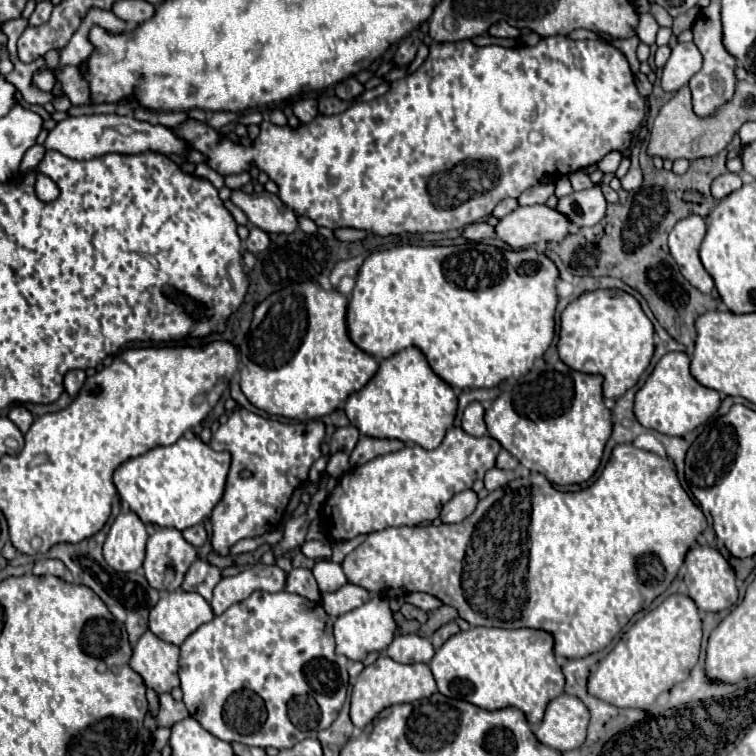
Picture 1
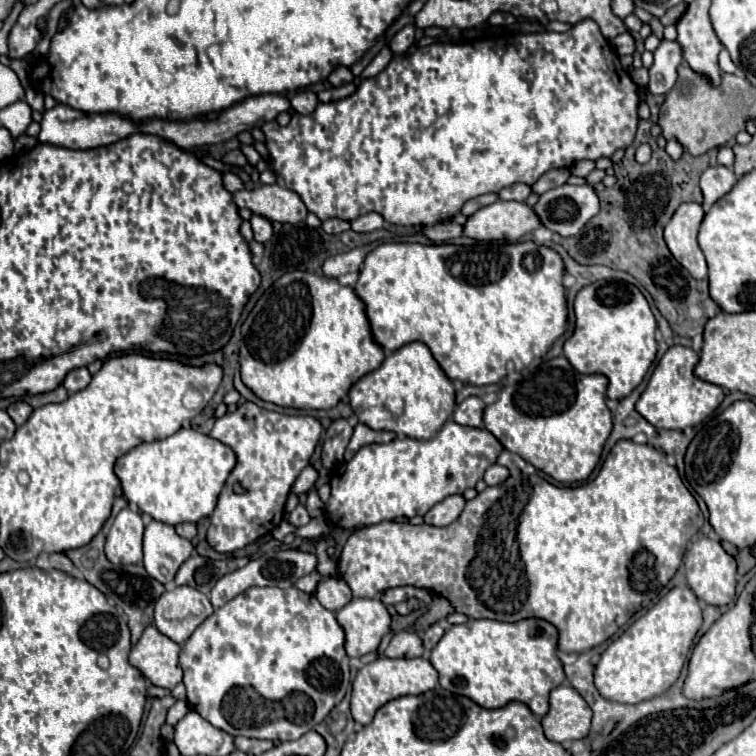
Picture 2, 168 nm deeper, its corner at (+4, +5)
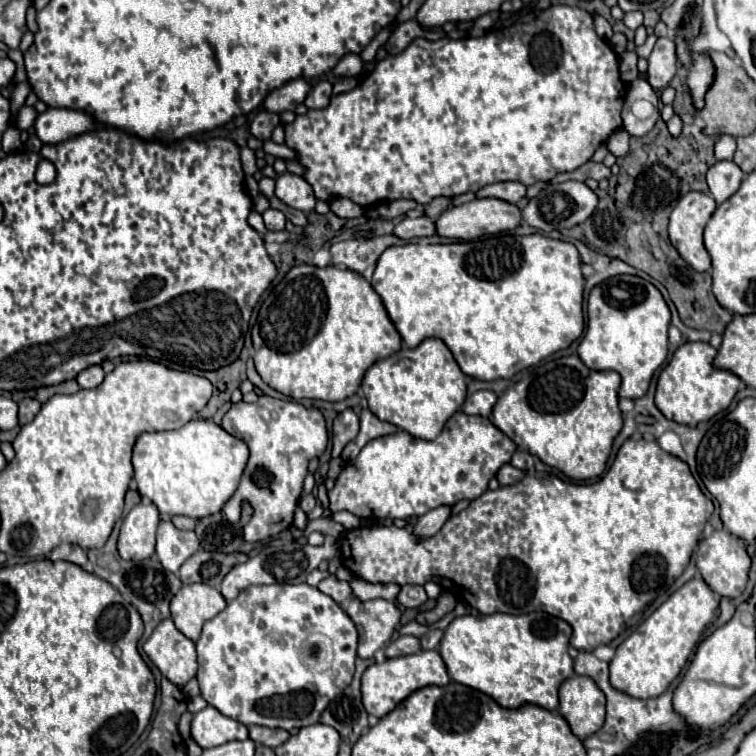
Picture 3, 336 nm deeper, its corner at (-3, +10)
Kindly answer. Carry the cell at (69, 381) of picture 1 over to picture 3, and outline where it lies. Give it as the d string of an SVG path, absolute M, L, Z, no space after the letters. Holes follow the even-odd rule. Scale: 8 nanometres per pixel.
M91 366L91 368L85 368L85 372L81 372L77 378L77 384L81 388L95 388L103 382L103 370L101 366Z

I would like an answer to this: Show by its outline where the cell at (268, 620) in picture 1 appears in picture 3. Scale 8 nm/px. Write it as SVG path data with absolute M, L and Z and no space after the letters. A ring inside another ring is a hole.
M273 584L249 586L227 604L213 620L203 626L197 646L197 682L201 696L221 714L245 724L267 728L305 728L319 722L321 712L353 680L357 658L357 628L353 620L327 594L309 584ZM311 634L321 634L333 644L333 658L327 668L309 668L301 658L301 644Z

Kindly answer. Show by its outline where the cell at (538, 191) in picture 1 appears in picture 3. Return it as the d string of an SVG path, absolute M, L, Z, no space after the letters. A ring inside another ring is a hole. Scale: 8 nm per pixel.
M497 182L497 184L485 186L477 192L479 198L499 198L499 200L505 200L511 204L517 204L525 194L527 194L527 188L517 182Z

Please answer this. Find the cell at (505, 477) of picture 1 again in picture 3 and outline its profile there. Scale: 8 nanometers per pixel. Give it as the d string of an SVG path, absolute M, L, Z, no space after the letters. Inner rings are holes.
M503 464L503 466L499 468L499 472L497 472L497 480L499 480L501 486L505 486L505 484L515 484L521 476L523 476L523 472L517 470L517 468L513 468L511 464Z

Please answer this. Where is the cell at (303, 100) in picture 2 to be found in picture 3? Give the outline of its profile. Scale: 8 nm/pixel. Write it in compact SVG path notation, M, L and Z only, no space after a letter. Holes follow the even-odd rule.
M317 82L313 86L313 92L309 92L309 96L305 98L305 106L307 108L325 108L329 104L329 98L331 98L331 84Z

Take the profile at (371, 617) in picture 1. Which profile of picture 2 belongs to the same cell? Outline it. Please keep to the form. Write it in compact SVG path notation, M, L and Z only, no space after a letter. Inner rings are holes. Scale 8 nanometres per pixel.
M352 599L336 611L336 619L346 631L348 657L376 651L382 637L390 631L390 615L378 599Z

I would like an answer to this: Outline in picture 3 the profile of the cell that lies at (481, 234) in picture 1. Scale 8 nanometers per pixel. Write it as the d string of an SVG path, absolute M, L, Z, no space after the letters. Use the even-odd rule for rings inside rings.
M427 216L423 218L403 218L395 230L393 230L397 236L401 238L423 238L423 236L433 236L437 232L435 228L435 222Z

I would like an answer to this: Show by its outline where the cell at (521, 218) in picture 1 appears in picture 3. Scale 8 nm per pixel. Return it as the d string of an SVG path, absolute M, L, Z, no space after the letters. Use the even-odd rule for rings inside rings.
M475 198L467 204L447 208L441 212L441 216L435 220L437 234L445 238L459 238L459 240L473 240L483 234L497 234L505 230L513 230L521 224L521 210L515 204L505 204L505 200L497 198Z

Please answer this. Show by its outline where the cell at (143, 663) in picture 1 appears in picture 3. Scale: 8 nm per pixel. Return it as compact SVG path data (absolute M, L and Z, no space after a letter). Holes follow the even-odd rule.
M171 618L157 624L149 640L143 644L143 652L175 686L185 686L197 672L195 642L185 638Z

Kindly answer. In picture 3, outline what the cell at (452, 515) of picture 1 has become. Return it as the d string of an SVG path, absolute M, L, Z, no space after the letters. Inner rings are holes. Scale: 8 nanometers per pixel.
M441 506L441 508L433 508L429 510L425 516L421 516L415 524L415 532L423 538L429 538L433 534L437 534L441 530L441 526L447 522L447 518L451 516L451 506Z

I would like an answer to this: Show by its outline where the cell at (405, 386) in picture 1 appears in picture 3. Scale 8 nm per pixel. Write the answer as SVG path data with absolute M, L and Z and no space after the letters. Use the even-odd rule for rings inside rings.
M425 338L417 348L401 348L397 354L375 362L365 372L361 388L375 416L423 440L435 440L441 434L445 422L461 408L467 394L465 374L439 338Z

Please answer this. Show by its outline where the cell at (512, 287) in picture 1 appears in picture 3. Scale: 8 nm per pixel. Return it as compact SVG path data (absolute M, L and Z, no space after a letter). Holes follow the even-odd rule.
M511 232L453 244L389 246L377 260L371 278L385 310L407 348L435 336L447 344L459 368L477 380L511 378L519 370L567 348L583 332L581 258L573 244L543 234L515 236Z

